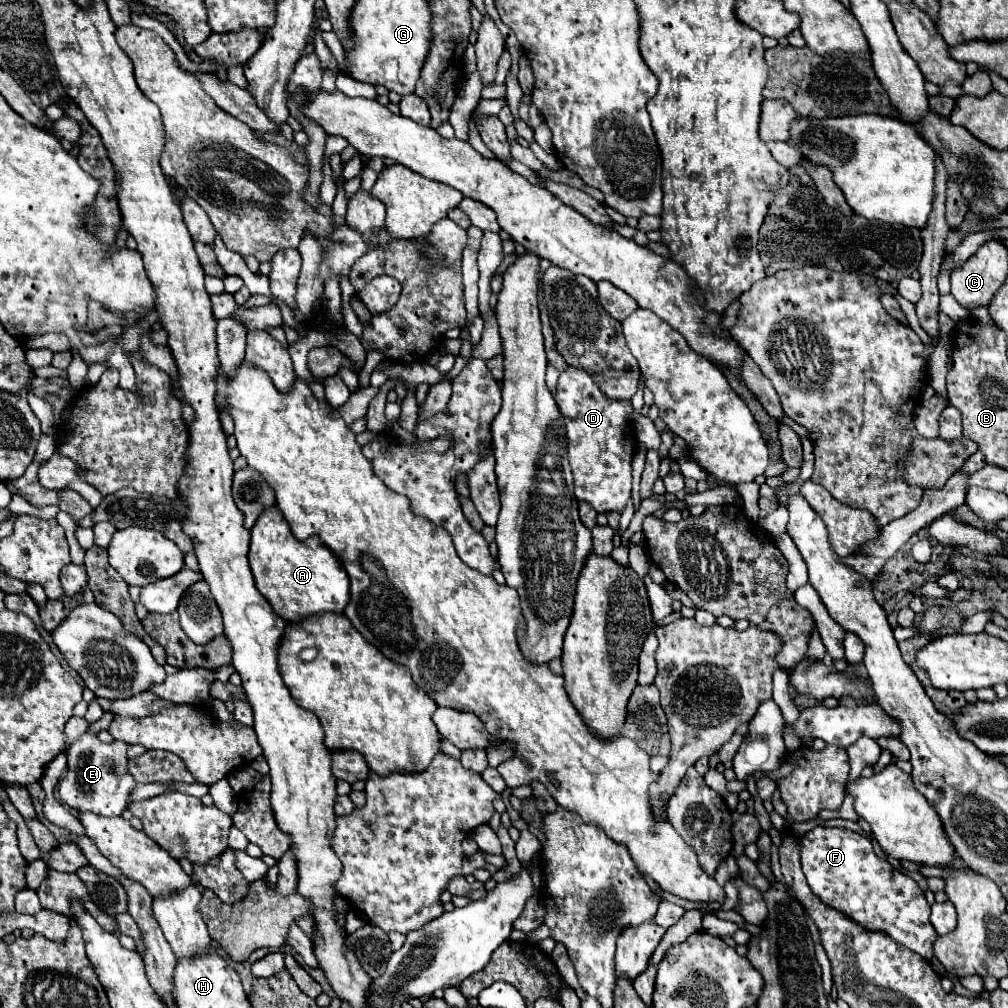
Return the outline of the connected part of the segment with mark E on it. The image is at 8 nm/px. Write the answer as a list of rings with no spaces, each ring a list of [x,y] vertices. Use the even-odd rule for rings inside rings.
[[[84,733],[68,749],[68,773],[60,781],[60,799],[76,811],[90,811],[104,817],[122,815],[130,791],[136,787],[136,781],[126,769],[126,749],[124,741],[102,743],[96,735]]]

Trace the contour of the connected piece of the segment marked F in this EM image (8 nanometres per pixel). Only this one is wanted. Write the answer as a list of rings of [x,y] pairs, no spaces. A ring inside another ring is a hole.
[[[814,827],[802,837],[802,871],[816,897],[838,909],[866,929],[888,933],[896,943],[916,951],[924,959],[932,959],[932,943],[936,931],[930,923],[930,905],[914,879],[896,873],[892,865],[878,859],[872,843],[856,831],[840,827]]]

